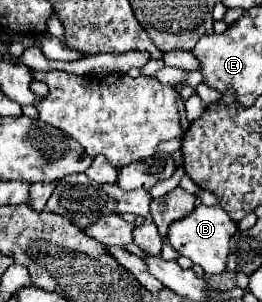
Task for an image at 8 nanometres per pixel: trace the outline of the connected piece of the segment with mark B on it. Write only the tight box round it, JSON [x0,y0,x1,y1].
[166,206,236,274]

